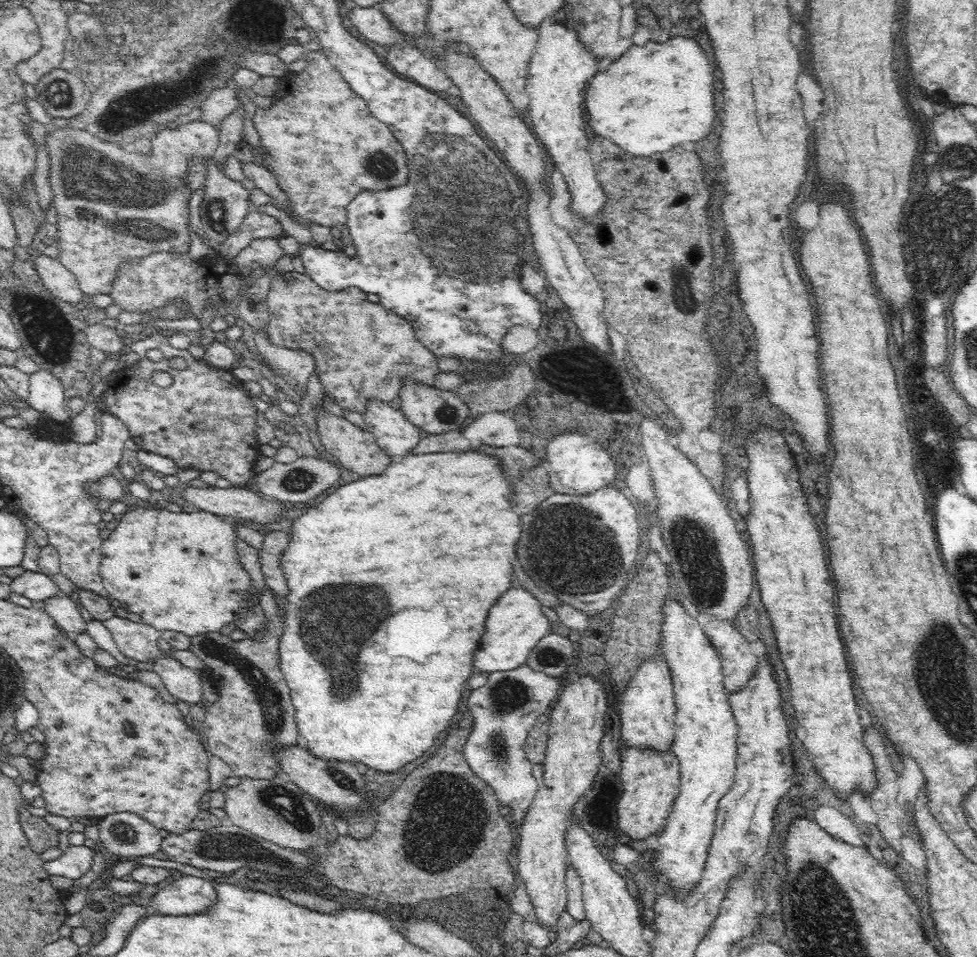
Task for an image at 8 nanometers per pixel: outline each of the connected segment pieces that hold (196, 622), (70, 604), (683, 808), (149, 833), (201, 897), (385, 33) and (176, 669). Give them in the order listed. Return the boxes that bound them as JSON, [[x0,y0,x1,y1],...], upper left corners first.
[[99,504,264,638],[38,594,87,636],[654,591,738,896],[98,813,164,860],[149,874,217,915],[348,6,404,47],[153,657,204,704]]

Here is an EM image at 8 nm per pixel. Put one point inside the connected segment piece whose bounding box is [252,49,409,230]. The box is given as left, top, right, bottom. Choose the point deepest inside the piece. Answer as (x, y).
(317, 104)

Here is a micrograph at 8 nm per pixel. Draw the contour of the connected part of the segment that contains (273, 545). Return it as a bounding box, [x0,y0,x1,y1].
[259,531,290,594]

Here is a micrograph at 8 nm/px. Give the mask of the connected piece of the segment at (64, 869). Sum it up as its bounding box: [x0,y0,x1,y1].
[44,844,96,881]

